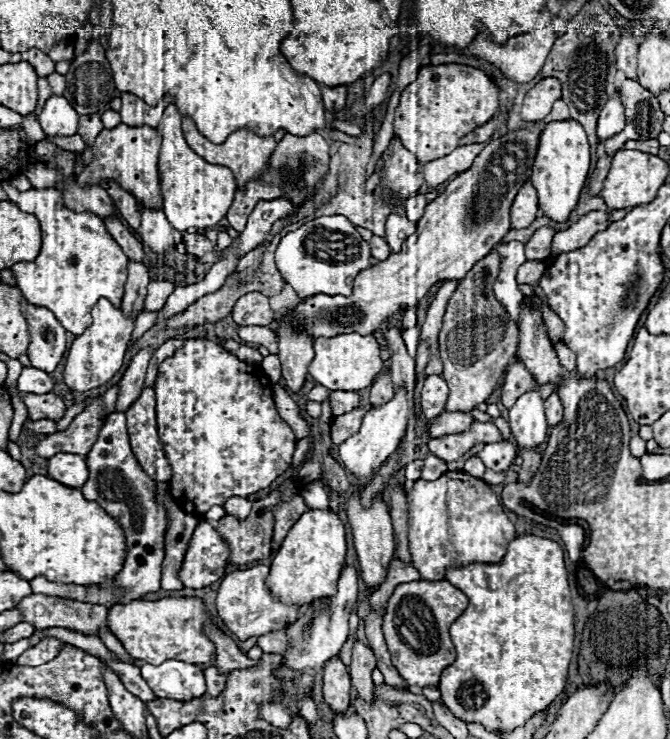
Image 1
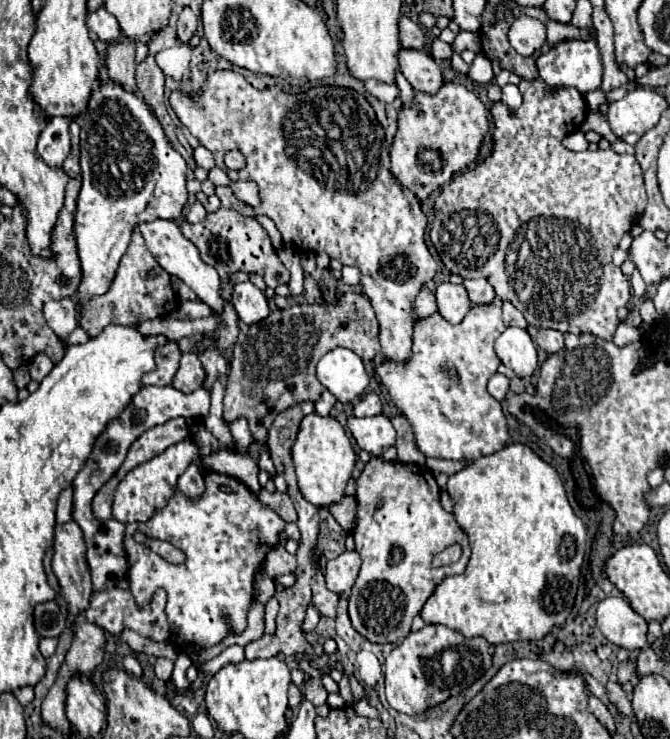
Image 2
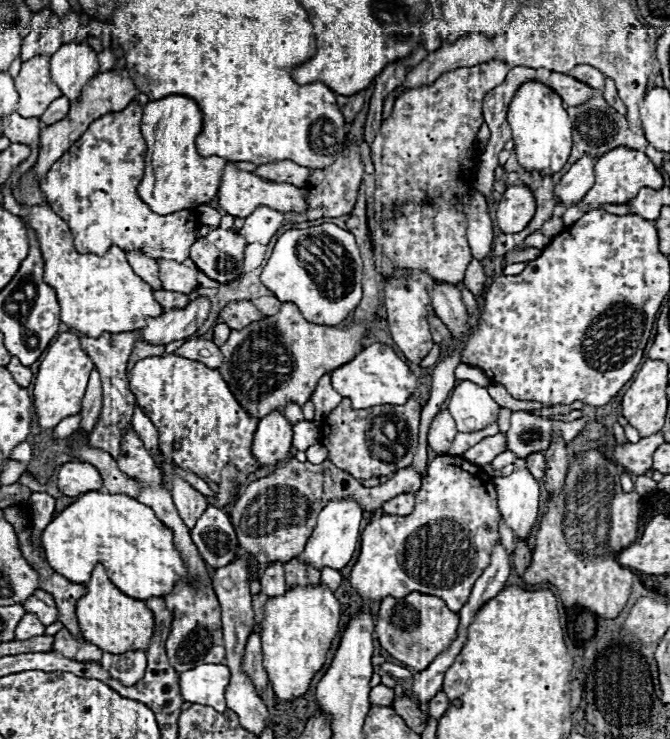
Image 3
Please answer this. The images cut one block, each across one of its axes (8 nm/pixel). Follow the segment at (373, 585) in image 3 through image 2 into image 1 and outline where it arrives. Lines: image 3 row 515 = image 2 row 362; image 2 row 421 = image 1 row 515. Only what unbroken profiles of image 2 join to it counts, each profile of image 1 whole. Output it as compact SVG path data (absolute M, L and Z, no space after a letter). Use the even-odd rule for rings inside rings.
M462 470L446 472L438 480L416 480L414 488L408 492L408 544L410 544L410 556L412 566L420 572L422 580L438 582L446 580L448 568L458 566L470 566L470 564L498 564L508 544L516 538L514 524L504 514L503 505L498 496L492 492L492 488L480 480L474 478Z

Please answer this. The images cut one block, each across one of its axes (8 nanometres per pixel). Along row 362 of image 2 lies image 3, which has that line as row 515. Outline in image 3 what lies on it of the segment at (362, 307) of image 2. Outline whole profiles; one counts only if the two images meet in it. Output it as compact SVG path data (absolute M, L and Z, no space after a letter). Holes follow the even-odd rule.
M296 458L282 462L270 476L260 478L256 482L250 482L236 498L230 520L236 528L240 546L252 554L258 562L288 562L290 558L296 558L316 524L318 512L336 498L352 496L360 502L364 512L374 512L380 508L386 500L404 494L404 492L418 492L422 480L422 472L418 472L414 466L406 466L398 470L388 482L366 488L356 478L352 478L346 470L338 470L332 462L324 460L322 464L304 462L300 464Z

